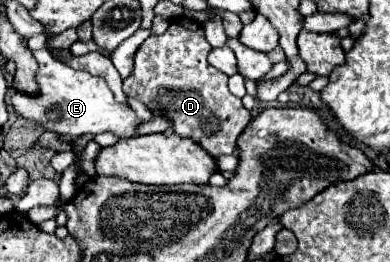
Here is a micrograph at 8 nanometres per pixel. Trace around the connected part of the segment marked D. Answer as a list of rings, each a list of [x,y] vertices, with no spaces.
[[[178,17],[170,21],[170,27],[162,35],[150,35],[134,57],[134,71],[128,79],[124,79],[124,93],[128,97],[140,99],[150,111],[158,111],[160,115],[166,115],[172,121],[172,129],[180,137],[192,137],[198,141],[210,155],[230,155],[236,149],[238,135],[246,129],[250,121],[250,111],[242,105],[242,101],[228,91],[228,75],[214,69],[208,63],[210,43],[204,37],[204,31],[198,23],[186,17]]]

